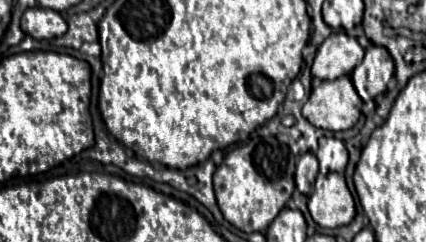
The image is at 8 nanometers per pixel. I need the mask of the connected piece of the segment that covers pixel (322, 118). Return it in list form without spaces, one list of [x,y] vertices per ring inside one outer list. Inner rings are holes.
[[[350,77],[318,81],[314,83],[312,93],[302,107],[302,115],[314,127],[328,131],[346,131],[358,123],[362,103]]]

